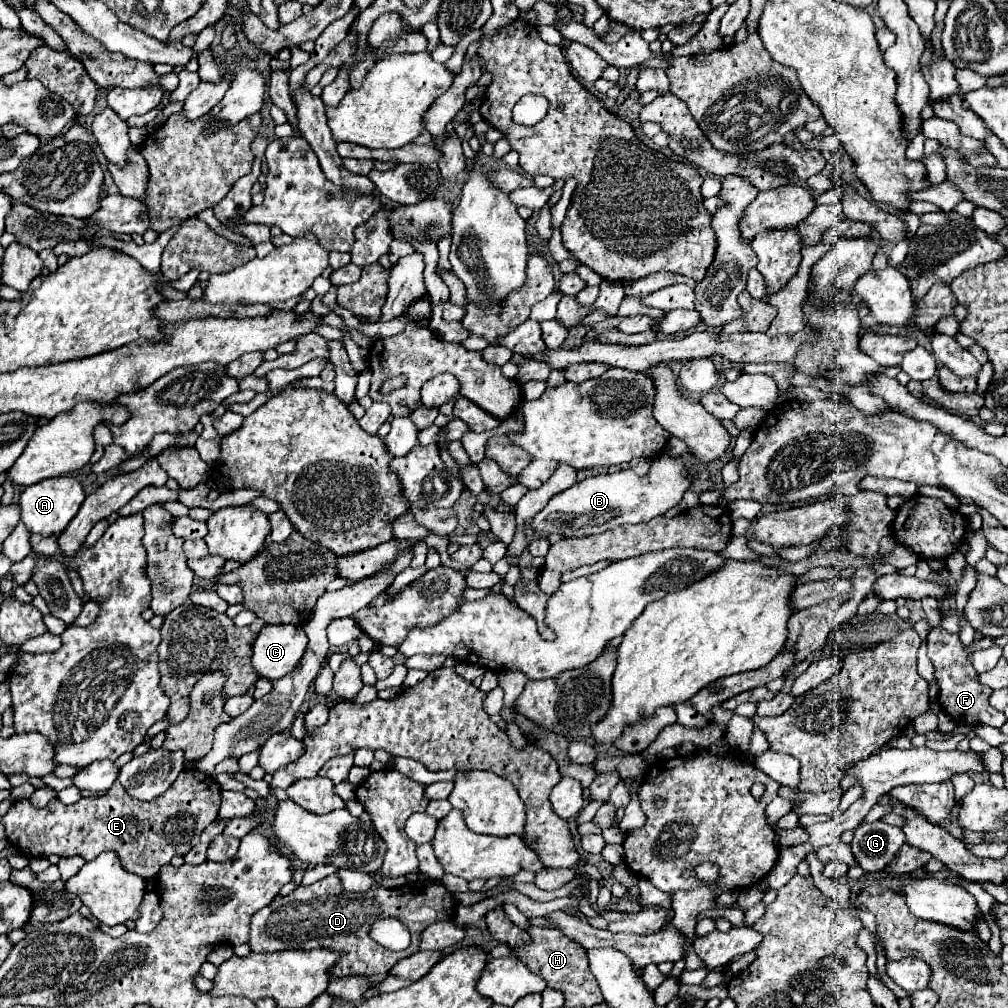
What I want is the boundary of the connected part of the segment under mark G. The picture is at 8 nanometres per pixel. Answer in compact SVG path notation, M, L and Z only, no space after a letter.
M884 821L860 823L854 829L854 839L850 849L856 857L856 863L866 871L882 871L896 855L900 845L906 841L900 827L888 825Z

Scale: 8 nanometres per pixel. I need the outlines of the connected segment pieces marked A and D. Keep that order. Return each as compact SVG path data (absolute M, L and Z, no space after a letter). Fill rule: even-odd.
M62 475L62 477L52 477L52 479L44 479L40 483L34 483L32 487L26 487L20 495L20 507L22 507L22 521L24 525L32 531L38 533L42 537L50 537L50 535L60 535L68 523L72 521L72 517L78 513L82 501L84 501L84 489L82 485L70 477L70 475Z
M330 875L308 887L296 887L290 895L276 897L270 905L256 911L250 921L248 939L252 953L284 949L336 949L342 953L342 957L332 969L332 977L376 975L376 979L382 979L392 965L420 951L420 933L428 925L454 919L458 907L456 897L444 887L442 881L424 881L396 889L376 885L362 895L340 889L336 891L336 887L342 887L338 875ZM428 891L432 893L428 895ZM386 917L394 917L410 929L412 945L406 951L390 951L370 939L372 923Z

